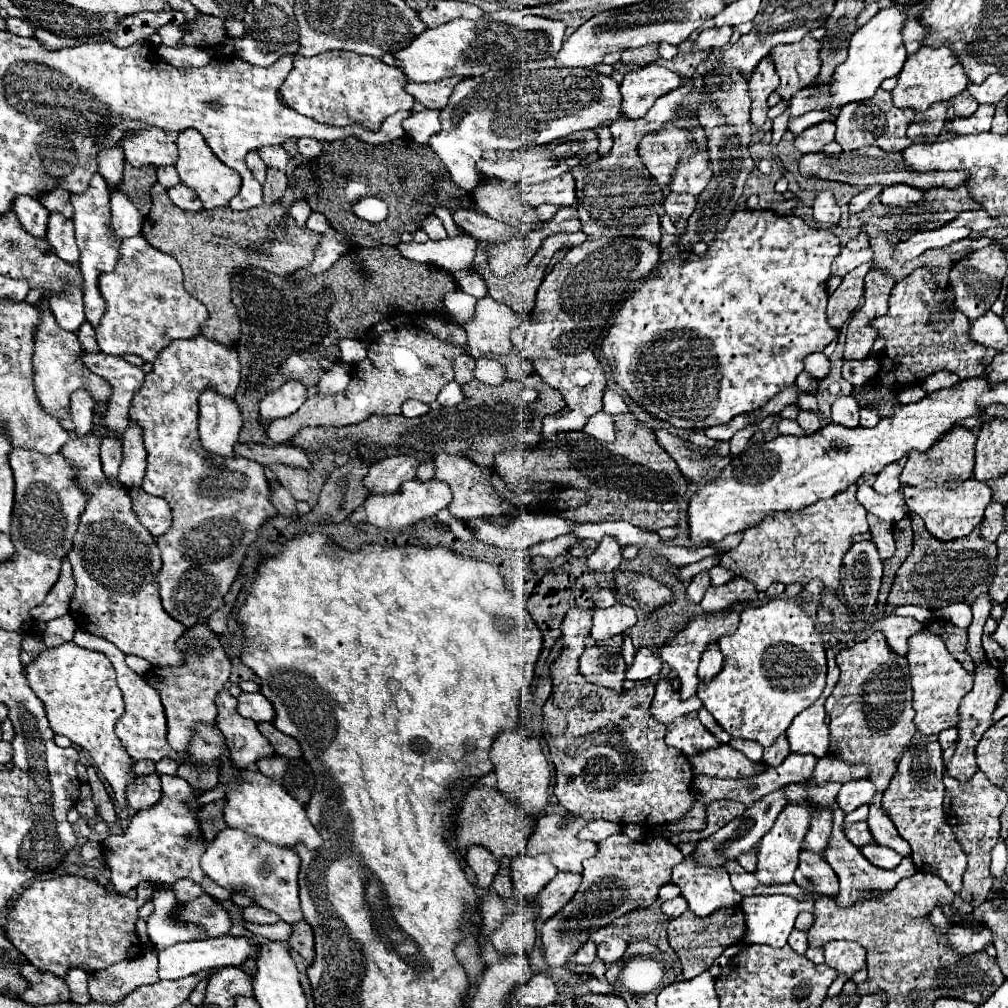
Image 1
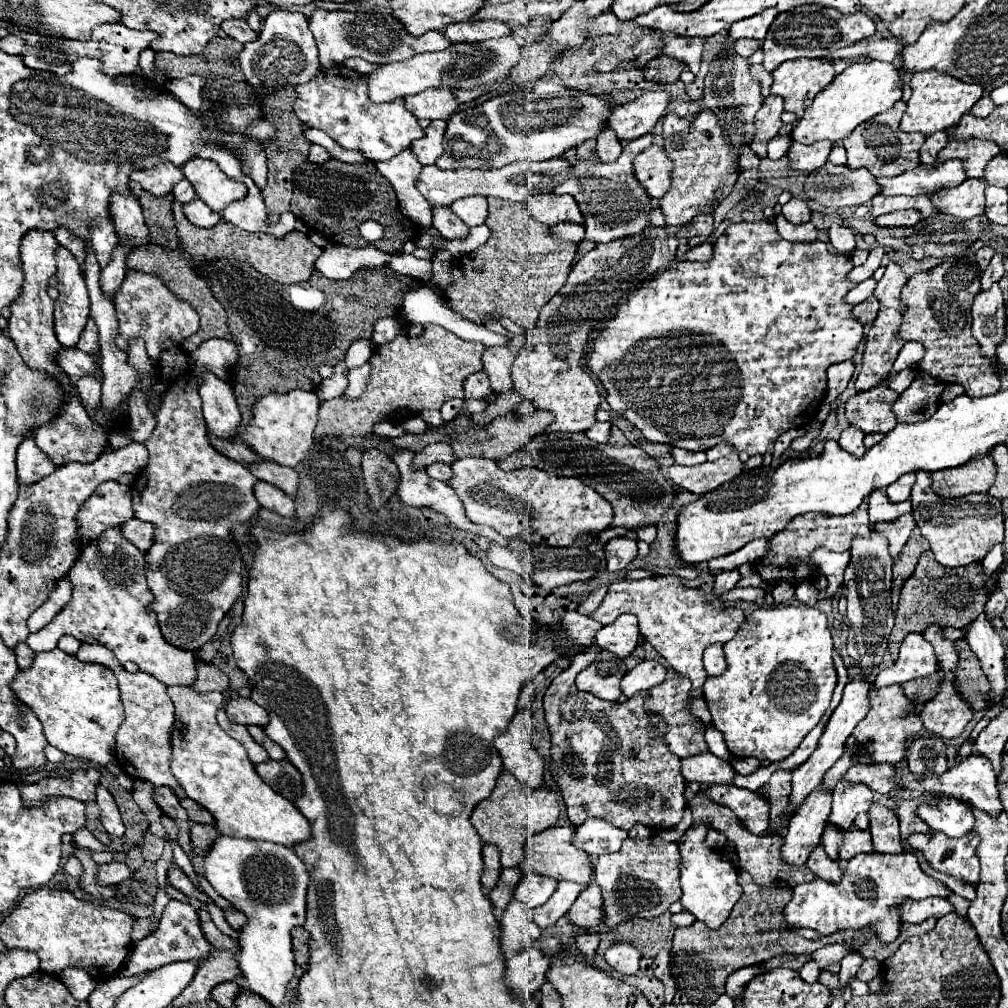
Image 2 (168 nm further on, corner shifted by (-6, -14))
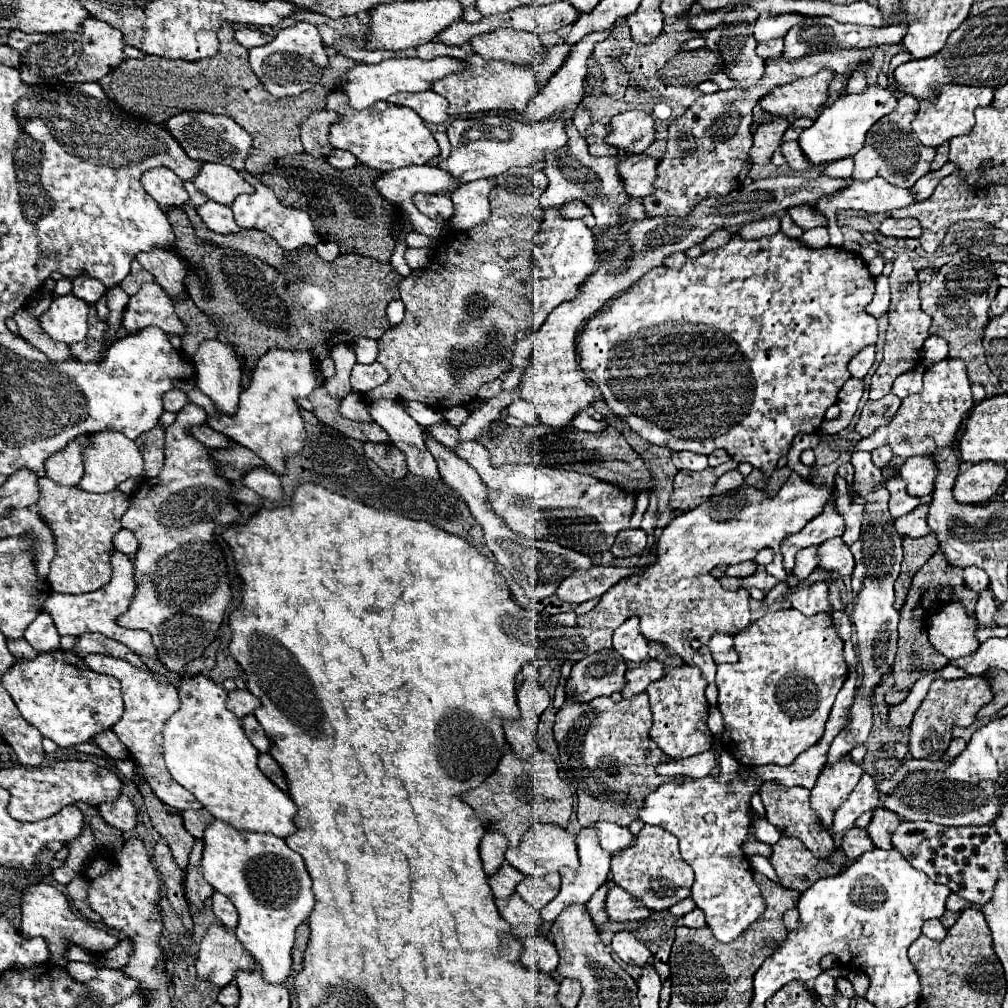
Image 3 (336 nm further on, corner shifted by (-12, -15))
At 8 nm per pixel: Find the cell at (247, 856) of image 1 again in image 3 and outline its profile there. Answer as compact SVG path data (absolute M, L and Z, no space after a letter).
M213 820L205 828L203 876L239 910L239 926L235 934L261 968L261 976L269 984L285 984L291 976L295 928L303 924L313 910L311 876L303 858L293 852L283 838L261 832L239 832L233 826Z

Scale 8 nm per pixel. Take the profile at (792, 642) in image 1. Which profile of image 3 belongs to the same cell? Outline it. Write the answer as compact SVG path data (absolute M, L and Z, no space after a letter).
M795 608L767 612L763 618L751 622L745 630L735 634L735 650L739 654L739 662L717 668L717 708L721 710L725 722L725 730L719 742L739 764L747 768L763 764L787 766L801 752L819 742L835 696L847 678L843 642L833 628L831 614L819 612L805 616Z

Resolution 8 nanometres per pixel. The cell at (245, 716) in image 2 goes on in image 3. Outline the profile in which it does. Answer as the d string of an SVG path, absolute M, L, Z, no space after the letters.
M235 690L235 692L229 692L227 708L229 708L237 718L245 718L245 716L253 714L253 710L259 708L259 706L261 706L259 698L255 698L249 690Z

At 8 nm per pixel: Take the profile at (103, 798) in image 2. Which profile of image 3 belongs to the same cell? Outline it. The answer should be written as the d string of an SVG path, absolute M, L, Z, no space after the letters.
M119 794L119 798L113 802L99 804L99 812L105 818L105 822L109 822L121 832L129 832L135 828L137 812L125 794Z

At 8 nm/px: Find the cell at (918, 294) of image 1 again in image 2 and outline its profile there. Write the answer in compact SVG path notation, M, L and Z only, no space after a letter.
M975 257L945 261L929 271L913 275L903 291L901 301L907 303L899 337L925 345L925 357L917 371L925 371L945 383L959 383L969 397L995 395L999 391L999 375L989 359L979 353L971 335L971 303L981 291L981 267Z

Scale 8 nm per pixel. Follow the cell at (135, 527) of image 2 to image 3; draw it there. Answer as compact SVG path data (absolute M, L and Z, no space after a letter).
M119 530L115 536L113 536L113 546L119 550L119 552L123 552L123 554L127 554L127 556L133 556L137 550L139 550L139 540L137 540L137 536L131 532L131 530Z

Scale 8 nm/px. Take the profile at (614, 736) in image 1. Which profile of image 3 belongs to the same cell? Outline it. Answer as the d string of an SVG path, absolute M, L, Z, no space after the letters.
M645 692L621 702L613 702L611 698L575 702L567 694L565 704L555 714L555 740L559 746L563 776L575 788L575 794L579 800L577 820L583 828L597 820L629 826L633 820L637 820L639 810L645 806L645 798L669 780L667 776L657 776L655 768L657 764L669 762L675 758L667 756L665 752L657 748L657 744L649 738L649 730L651 730L651 710L649 710L649 698Z

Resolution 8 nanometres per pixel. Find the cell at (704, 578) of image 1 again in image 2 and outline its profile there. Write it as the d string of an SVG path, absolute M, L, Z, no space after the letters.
M733 569L733 571L719 571L719 573L715 575L715 587L713 587L713 593L715 593L715 595L723 595L725 591L733 589L733 587L737 585L739 579L741 579L741 575L739 575L737 569Z

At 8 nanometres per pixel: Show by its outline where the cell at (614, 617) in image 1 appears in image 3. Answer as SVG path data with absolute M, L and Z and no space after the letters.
M627 618L615 632L613 632L613 648L621 652L627 662L641 662L647 658L647 640L641 636L639 618Z

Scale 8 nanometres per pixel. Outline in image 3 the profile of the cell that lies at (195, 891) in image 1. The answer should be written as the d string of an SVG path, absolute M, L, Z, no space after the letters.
M123 938L113 950L109 950L105 956L95 958L95 964L99 968L123 968L129 960L129 956L133 954L133 942Z

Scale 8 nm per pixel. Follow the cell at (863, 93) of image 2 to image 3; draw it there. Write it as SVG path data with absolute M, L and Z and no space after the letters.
M867 84L867 88L861 92L861 94L843 94L839 96L835 102L827 104L823 108L823 112L819 114L819 118L813 122L813 126L805 128L799 136L799 146L801 150L805 152L805 156L813 162L813 164L825 164L825 162L831 162L831 160L839 160L839 158L845 158L845 156L853 156L865 142L865 134L867 130L879 120L883 118L885 114L893 112L897 108L897 96L891 88L881 88L879 84Z

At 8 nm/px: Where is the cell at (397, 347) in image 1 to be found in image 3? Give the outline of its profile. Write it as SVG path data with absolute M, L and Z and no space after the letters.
M493 188L489 194L491 216L485 224L467 232L453 232L445 236L449 248L437 248L433 260L421 276L411 274L401 282L401 300L405 304L405 318L399 326L387 330L379 338L377 362L389 372L389 380L369 392L367 400L417 400L431 408L445 410L451 406L467 406L475 400L481 384L501 378L509 372L511 346L517 332L529 332L531 316L537 312L539 270L533 264L533 244L543 224L543 208L533 194L505 192Z

